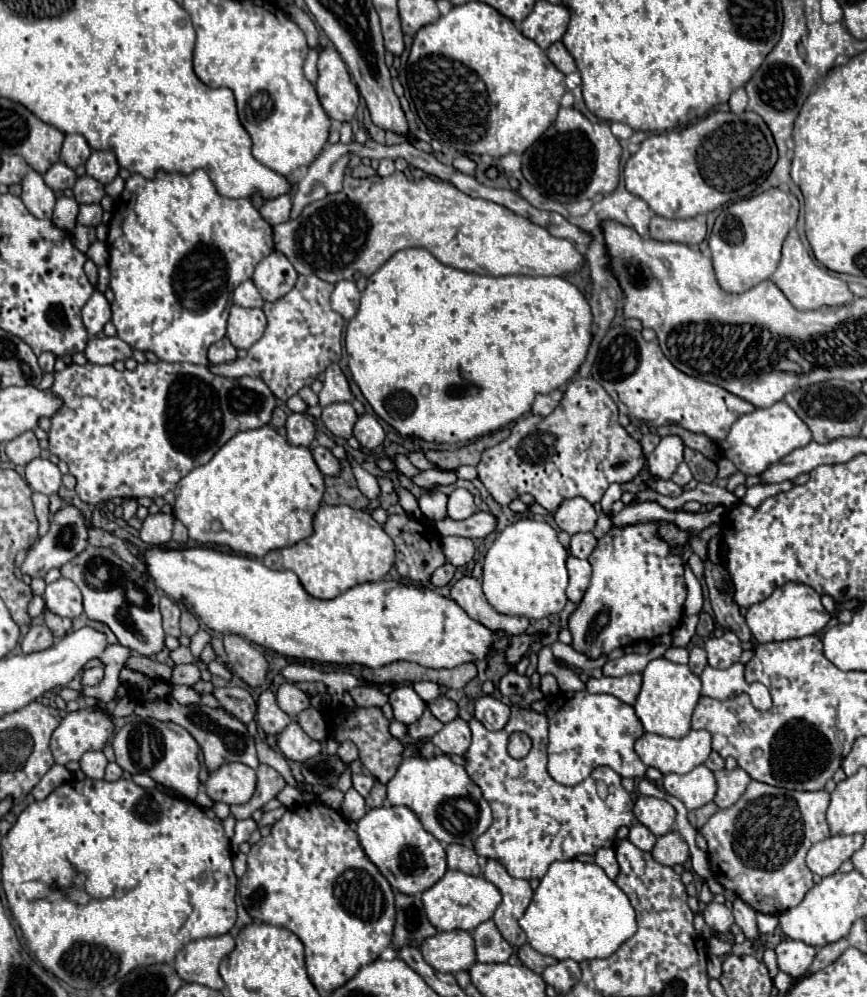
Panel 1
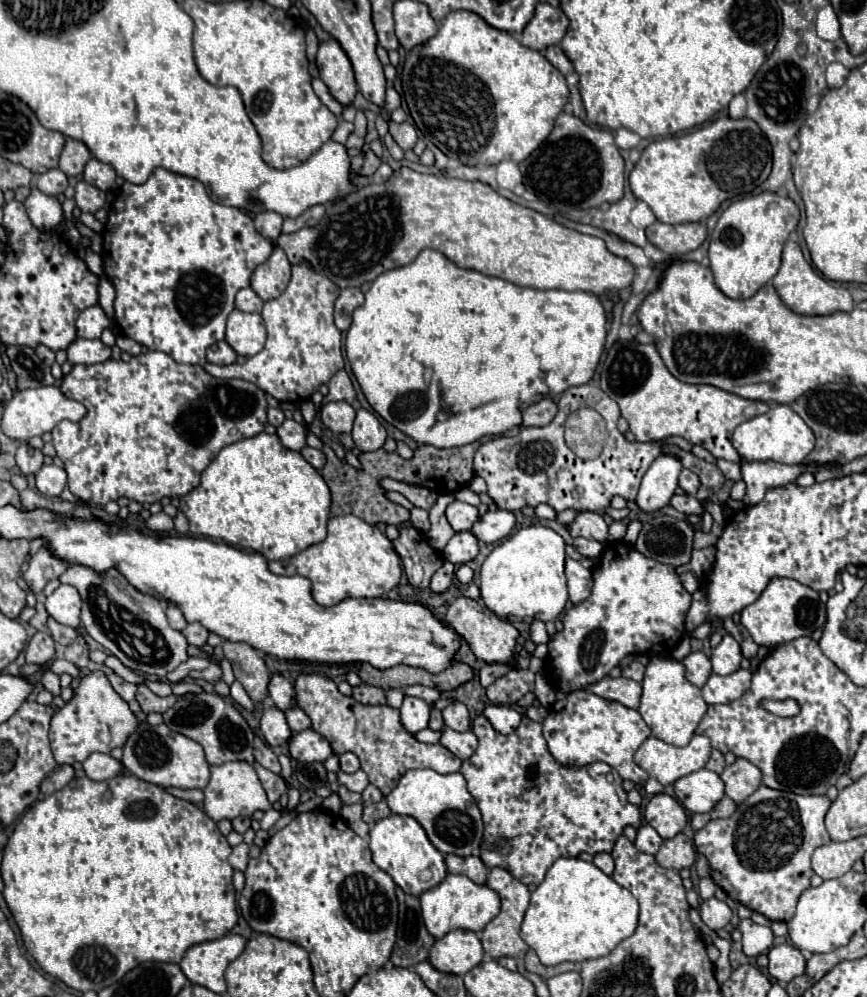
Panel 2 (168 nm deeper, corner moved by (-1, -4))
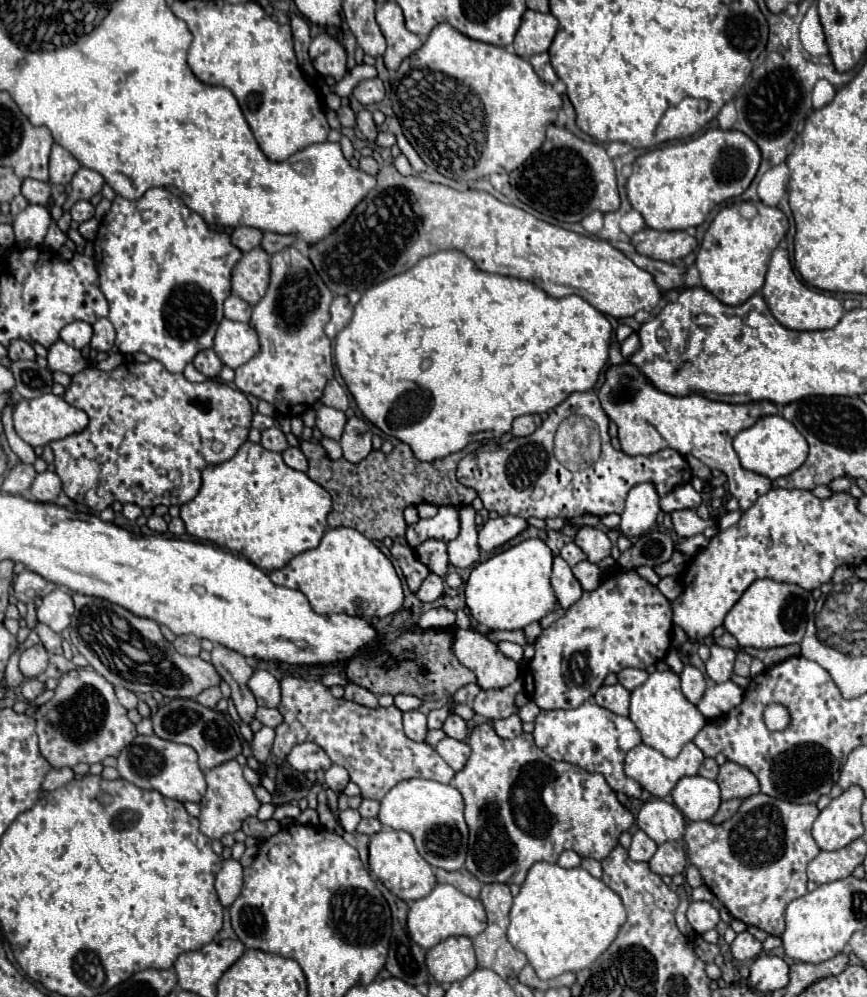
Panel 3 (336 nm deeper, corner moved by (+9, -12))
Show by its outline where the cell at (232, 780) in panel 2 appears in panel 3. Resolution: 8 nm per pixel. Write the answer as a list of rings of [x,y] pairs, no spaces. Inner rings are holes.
[[[231,759],[229,763],[221,763],[221,765],[209,769],[205,773],[205,779],[207,779],[207,793],[201,799],[199,821],[201,821],[201,831],[207,837],[221,839],[227,833],[235,833],[235,831],[241,829],[241,823],[247,817],[257,815],[257,809],[259,809],[261,803],[257,801],[257,797],[253,793],[253,787],[245,781],[241,765],[235,759]]]

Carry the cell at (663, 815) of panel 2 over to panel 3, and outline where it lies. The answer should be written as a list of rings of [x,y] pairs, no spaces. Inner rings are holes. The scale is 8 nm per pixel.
[[[651,799],[641,807],[641,811],[637,815],[637,825],[657,845],[661,845],[665,841],[675,841],[675,839],[683,837],[685,815],[669,801]]]

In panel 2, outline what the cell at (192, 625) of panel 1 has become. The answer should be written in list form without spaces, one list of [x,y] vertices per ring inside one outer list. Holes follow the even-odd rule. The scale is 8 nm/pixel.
[[[189,623],[189,625],[183,629],[183,635],[185,635],[185,639],[187,639],[189,645],[201,647],[201,645],[205,645],[209,631],[207,631],[201,623]]]

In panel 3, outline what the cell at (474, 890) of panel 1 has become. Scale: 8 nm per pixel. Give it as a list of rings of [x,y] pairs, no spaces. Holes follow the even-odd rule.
[[[437,883],[437,887],[427,897],[417,899],[409,905],[409,915],[407,915],[409,937],[423,949],[431,949],[441,939],[447,939],[447,937],[457,937],[457,935],[475,937],[485,927],[487,927],[487,917],[485,917],[485,909],[483,909],[481,901],[467,897],[453,885]]]

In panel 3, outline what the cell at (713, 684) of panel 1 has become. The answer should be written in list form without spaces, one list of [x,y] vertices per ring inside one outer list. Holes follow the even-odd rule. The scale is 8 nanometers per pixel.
[[[733,681],[713,683],[707,687],[697,709],[707,719],[717,719],[717,717],[729,713],[733,707],[737,707],[741,703],[741,699],[743,699],[743,689],[739,685],[735,685]]]

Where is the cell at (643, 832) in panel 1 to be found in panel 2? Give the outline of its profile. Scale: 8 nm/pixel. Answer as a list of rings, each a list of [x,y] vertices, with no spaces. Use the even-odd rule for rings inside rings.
[[[643,825],[637,829],[637,837],[635,837],[635,847],[643,853],[655,855],[659,851],[659,845],[663,843],[663,839],[659,837],[659,833],[651,827],[651,825]]]

